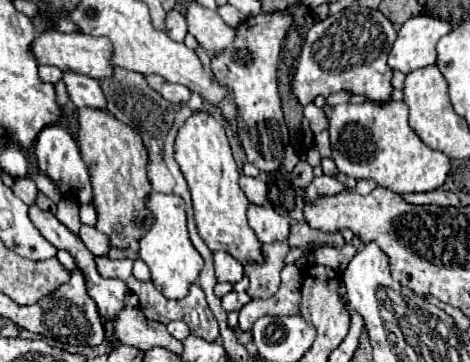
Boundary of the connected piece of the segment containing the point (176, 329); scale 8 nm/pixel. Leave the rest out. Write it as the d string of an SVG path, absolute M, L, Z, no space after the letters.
M171 321L171 323L167 325L167 331L169 331L175 339L179 339L179 341L189 335L189 327L185 325L185 321Z

